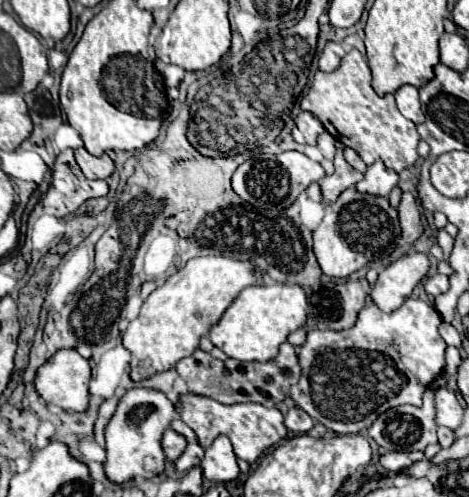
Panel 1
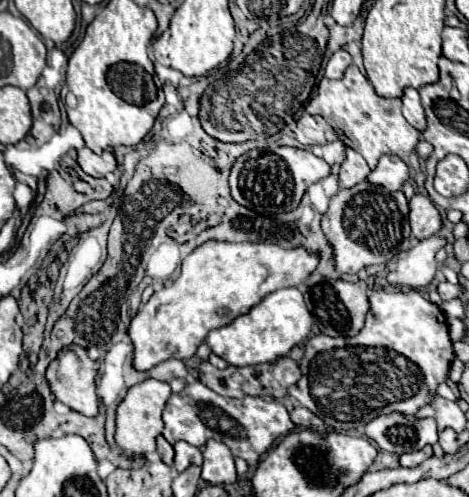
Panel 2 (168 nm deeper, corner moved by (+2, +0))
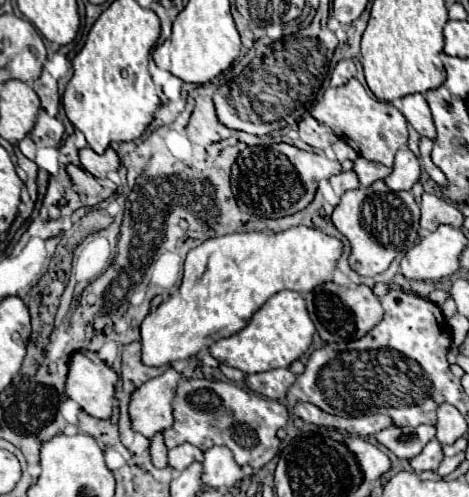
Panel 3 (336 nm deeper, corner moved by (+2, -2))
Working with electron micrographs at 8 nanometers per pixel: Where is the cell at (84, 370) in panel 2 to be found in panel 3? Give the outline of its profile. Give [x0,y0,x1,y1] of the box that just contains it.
[65,352,117,418]

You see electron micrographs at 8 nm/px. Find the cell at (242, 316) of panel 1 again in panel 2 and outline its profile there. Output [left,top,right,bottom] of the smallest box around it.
[205,288,313,366]

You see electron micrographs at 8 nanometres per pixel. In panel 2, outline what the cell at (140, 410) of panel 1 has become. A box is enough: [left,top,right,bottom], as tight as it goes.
[115,380,171,456]

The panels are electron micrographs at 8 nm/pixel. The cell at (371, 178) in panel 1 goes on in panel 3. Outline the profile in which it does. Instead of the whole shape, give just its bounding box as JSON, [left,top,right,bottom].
[383,148,421,192]

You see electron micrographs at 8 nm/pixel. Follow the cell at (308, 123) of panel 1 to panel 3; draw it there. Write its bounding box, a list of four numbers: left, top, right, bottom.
[298,114,338,150]

